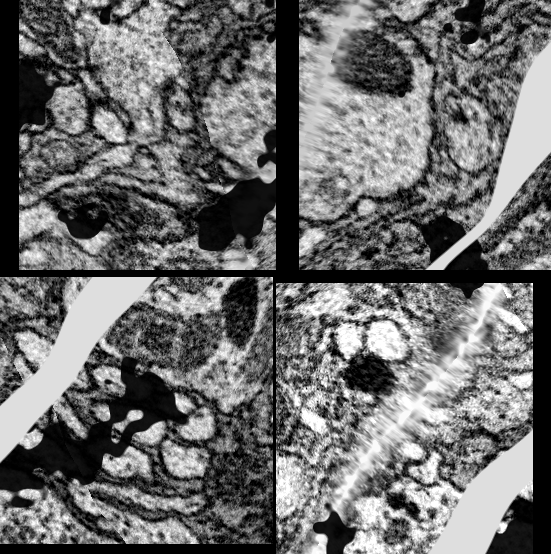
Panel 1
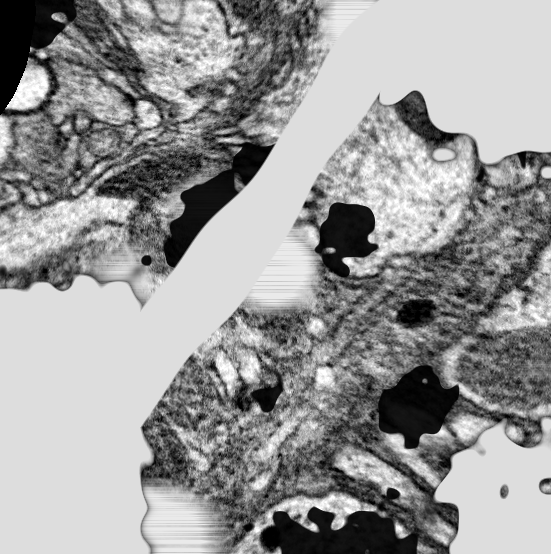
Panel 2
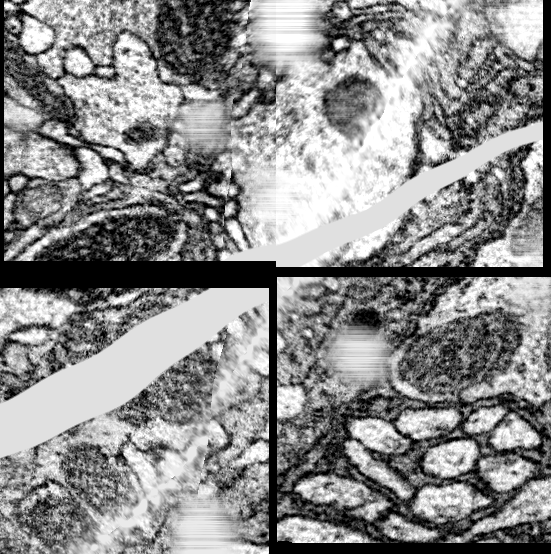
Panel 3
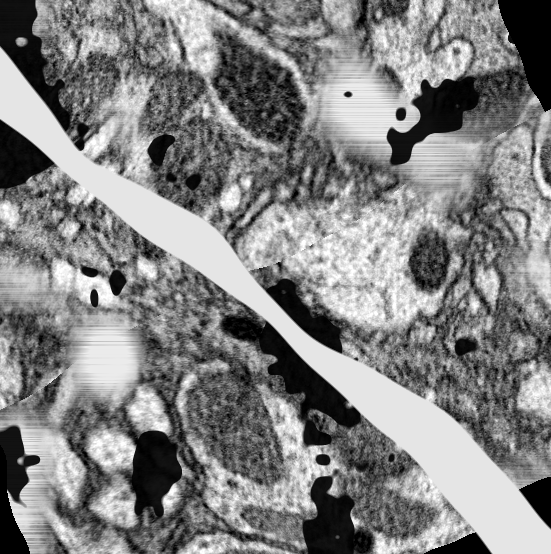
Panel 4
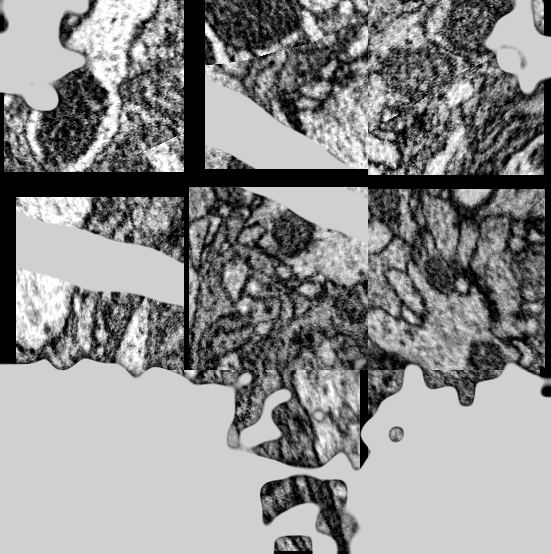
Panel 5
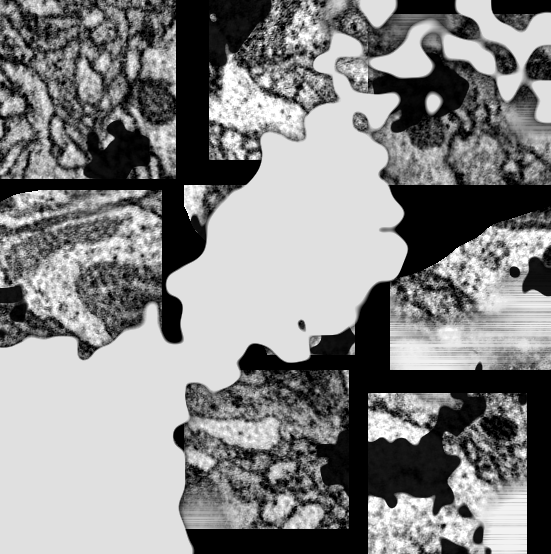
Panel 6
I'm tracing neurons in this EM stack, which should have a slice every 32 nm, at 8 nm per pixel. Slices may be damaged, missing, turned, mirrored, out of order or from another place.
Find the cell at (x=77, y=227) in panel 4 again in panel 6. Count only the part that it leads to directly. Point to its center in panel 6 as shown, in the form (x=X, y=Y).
(x=281, y=468)

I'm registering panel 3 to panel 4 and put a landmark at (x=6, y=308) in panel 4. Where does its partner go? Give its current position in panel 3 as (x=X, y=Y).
(x=288, y=487)

